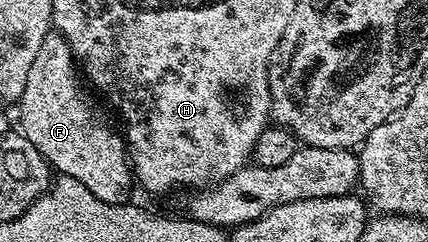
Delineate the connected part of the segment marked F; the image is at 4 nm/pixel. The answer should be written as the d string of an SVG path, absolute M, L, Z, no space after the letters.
M49 31L46 39L42 39L42 47L38 47L30 75L26 75L26 91L22 91L18 102L19 132L38 147L59 176L78 179L78 183L82 183L90 195L98 195L102 203L129 204L133 200L134 178L126 142L100 118L91 96L66 39Z

